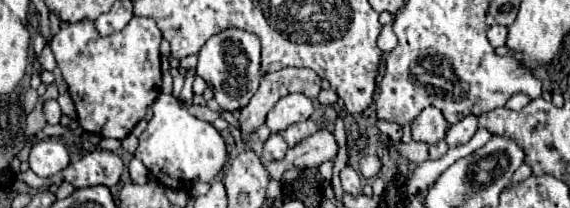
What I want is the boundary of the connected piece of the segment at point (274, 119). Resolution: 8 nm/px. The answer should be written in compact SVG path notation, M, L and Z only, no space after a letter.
M290 93L282 97L266 115L266 127L272 133L278 133L298 121L306 121L312 115L312 101L306 95Z

